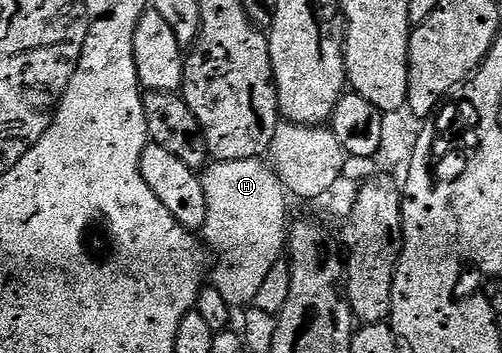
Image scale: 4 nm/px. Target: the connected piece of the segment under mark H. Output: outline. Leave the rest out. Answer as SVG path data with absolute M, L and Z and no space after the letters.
M261 158L255 160L222 160L220 162L213 162L200 173L200 178L201 185L205 191L205 197L207 198L207 218L205 219L205 226L203 229L203 240L207 245L208 251L212 253L212 255L213 252L217 255L217 269L215 269L214 272L212 269L211 284L212 287L219 290L219 294L223 294L223 298L227 298L230 308L241 310L254 303L256 294L259 293L259 288L263 285L263 282L266 281L268 274L276 267L282 259L283 253L286 251L287 220L285 224L285 198L287 199L287 191L284 185L281 184L280 179L277 177L272 167Z

